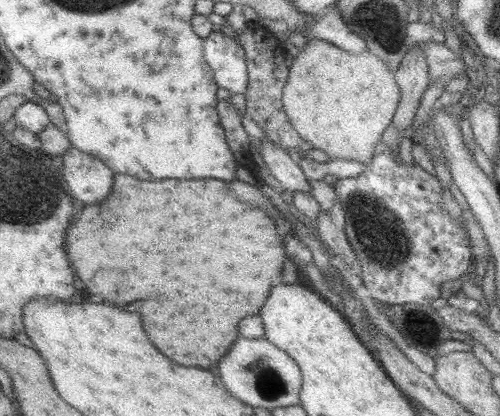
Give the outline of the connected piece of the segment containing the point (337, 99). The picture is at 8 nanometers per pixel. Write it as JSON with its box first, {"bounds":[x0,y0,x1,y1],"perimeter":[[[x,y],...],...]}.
{"bounds":[282,39,400,173],"perimeter":[[[308,39],[307,44],[300,48],[282,88],[284,111],[301,138],[311,144],[313,150],[324,151],[331,159],[353,160],[363,164],[365,173],[370,171],[370,164],[377,154],[377,144],[393,120],[400,96],[394,73],[368,48],[359,54],[351,54],[321,39]]]}

